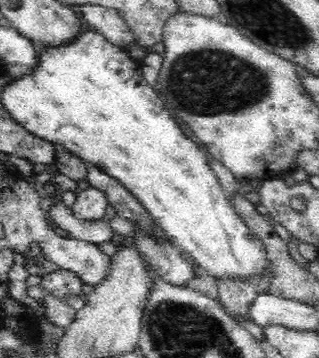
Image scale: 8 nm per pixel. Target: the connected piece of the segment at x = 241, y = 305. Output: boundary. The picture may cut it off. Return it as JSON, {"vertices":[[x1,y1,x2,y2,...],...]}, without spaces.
{"vertices":[[215,278,219,297,218,300,224,308,236,316,242,316,246,320,249,317,249,305,257,296,259,280,235,280,232,278]]}

